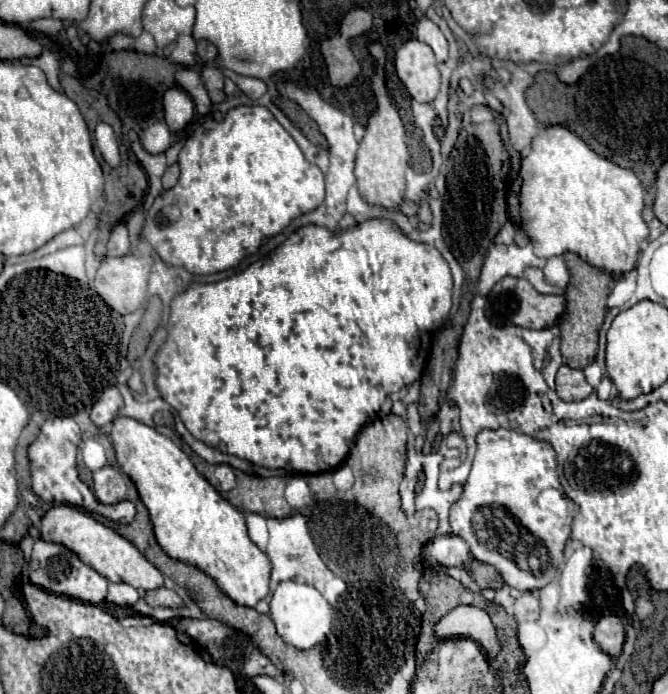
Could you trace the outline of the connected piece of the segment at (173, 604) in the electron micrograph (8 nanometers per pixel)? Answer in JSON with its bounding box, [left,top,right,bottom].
[144,588,184,608]

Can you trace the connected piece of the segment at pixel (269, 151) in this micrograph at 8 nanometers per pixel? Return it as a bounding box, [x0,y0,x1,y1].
[140,106,324,276]

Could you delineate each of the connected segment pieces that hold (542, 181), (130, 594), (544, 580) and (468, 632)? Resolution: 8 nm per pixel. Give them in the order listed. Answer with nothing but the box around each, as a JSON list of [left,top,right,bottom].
[[512,126,650,278],[106,582,138,606],[450,428,572,592],[434,605,500,660]]

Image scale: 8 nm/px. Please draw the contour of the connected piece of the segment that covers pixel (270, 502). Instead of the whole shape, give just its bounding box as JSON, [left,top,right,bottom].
[222,470,290,518]

